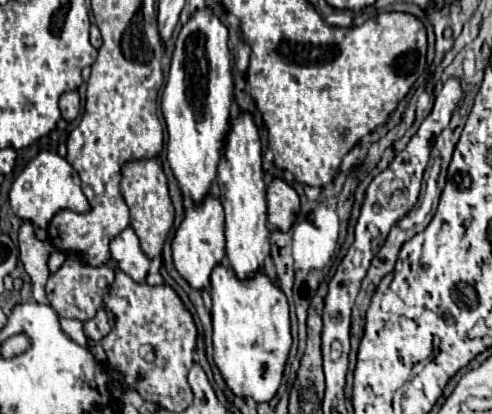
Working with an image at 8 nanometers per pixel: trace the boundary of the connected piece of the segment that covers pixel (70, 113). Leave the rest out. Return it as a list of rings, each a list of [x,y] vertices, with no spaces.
[[[73,90],[73,92],[63,92],[61,98],[59,98],[59,110],[61,110],[61,116],[71,122],[77,118],[79,114],[79,92]]]

